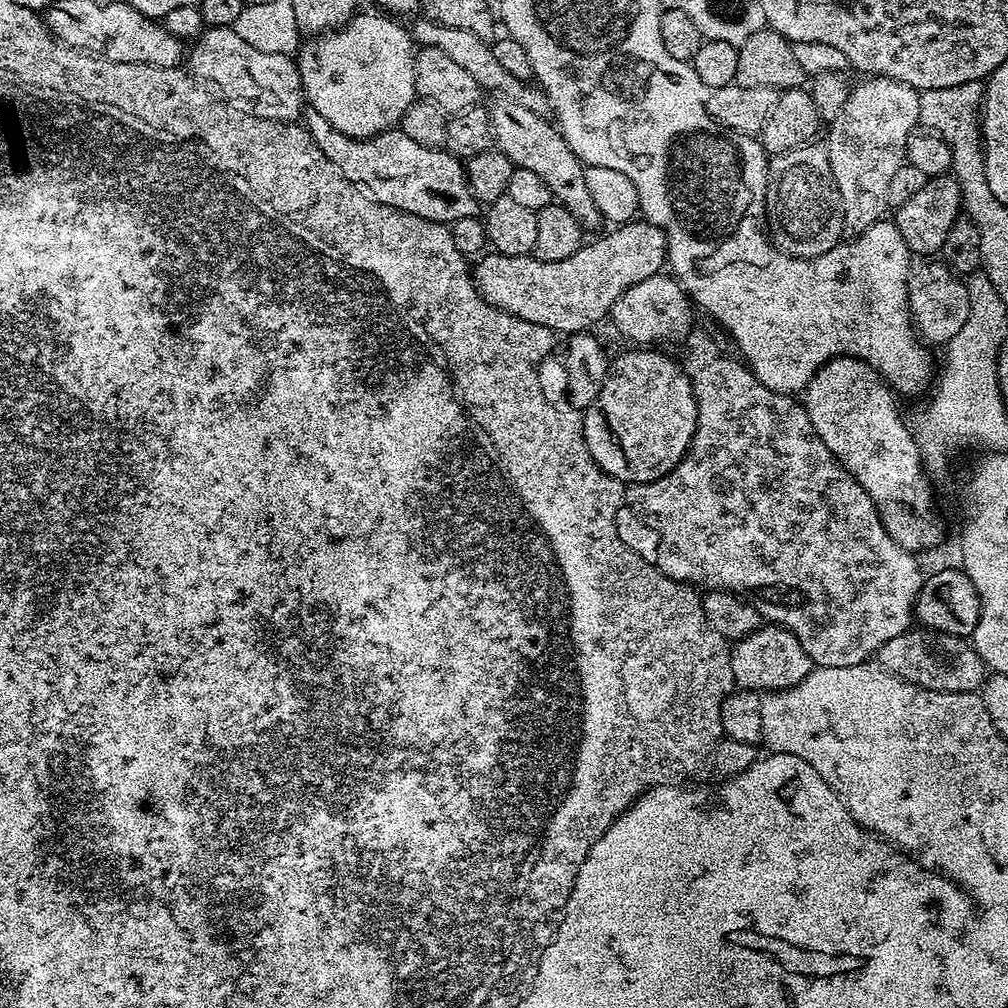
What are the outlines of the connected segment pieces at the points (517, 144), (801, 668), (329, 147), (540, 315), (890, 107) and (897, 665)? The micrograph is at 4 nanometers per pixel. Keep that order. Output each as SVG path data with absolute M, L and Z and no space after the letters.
M501 96L493 100L495 101L489 103L488 109L495 147L505 152L515 167L525 168L533 174L538 174L538 178L542 178L542 182L550 186L553 197L563 204L566 210L570 210L570 214L574 214L581 229L588 230L602 224L599 208L594 204L594 197L586 186L586 165L576 157L574 150L570 150L559 127L555 123L550 124L545 115L534 113L517 100Z
M771 622L735 641L730 649L730 656L735 685L739 689L757 692L784 691L792 688L806 674L812 672L814 667L812 659L798 642L797 636Z
M309 111L307 116L306 127L318 150L334 162L343 176L380 204L449 226L457 217L471 217L476 212L478 201L468 185L468 174L461 157L452 155L443 147L420 145L399 130L379 132L366 140L356 140L332 128L322 114Z
M631 220L617 225L612 230L614 231L594 242L583 243L569 258L559 262L544 262L531 254L485 253L472 272L477 291L492 307L500 308L524 321L544 325L555 333L573 334L587 331L592 328L590 326L611 313L613 304L619 300L622 293L638 282L661 273L667 263L668 240L660 227L645 220Z
M885 76L861 80L864 81L857 88L849 91L838 116L827 125L826 139L830 170L844 207L844 227L853 233L866 230L885 215L884 207L890 203L890 182L906 163L906 142L920 124L920 93L915 88Z
M911 628L880 647L877 663L913 687L935 692L977 691L986 679L986 665L965 638L925 628Z

